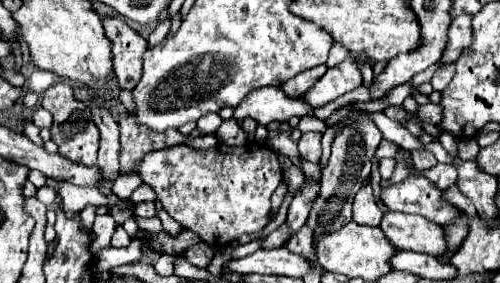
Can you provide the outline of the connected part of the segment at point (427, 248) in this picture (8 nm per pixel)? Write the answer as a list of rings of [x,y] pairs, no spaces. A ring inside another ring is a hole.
[[[391,210],[381,218],[379,228],[397,250],[413,250],[431,256],[441,256],[443,250],[447,250],[443,226],[431,224],[423,220],[423,216]]]

